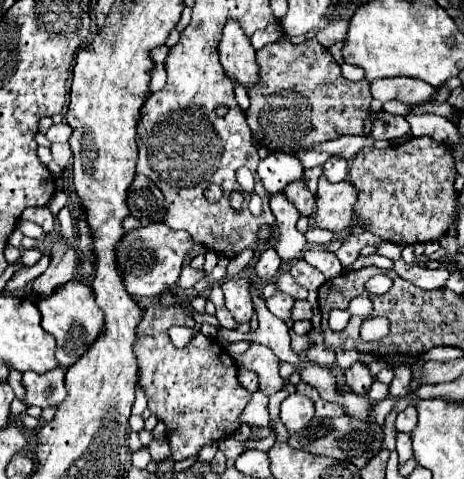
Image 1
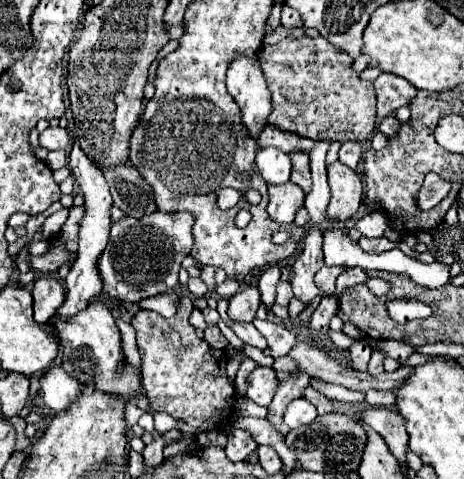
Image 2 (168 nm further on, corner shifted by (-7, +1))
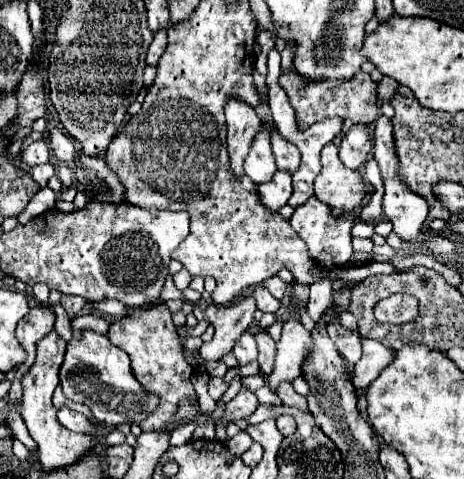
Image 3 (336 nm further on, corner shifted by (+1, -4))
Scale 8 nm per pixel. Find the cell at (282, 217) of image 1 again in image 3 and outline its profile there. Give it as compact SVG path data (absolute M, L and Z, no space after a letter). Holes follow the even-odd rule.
M276 172L272 182L258 186L258 196L262 206L266 206L272 214L278 214L278 210L286 206L292 196L292 176L284 172Z

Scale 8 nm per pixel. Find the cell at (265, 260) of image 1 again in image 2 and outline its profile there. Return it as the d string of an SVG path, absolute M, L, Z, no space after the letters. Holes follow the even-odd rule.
M276 265L268 267L266 273L258 281L258 289L262 293L262 303L268 305L268 307L272 307L274 301L276 301L276 285L278 285L278 281L280 281L280 269Z

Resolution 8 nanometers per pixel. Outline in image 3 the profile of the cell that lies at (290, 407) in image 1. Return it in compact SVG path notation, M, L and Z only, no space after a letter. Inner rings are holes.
M280 416L278 420L276 420L276 424L278 424L278 430L284 434L284 436L290 436L294 430L296 430L296 420L292 418L292 416Z

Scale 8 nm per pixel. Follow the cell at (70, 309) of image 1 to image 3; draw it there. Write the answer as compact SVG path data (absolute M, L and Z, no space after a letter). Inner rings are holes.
M80 330L80 338L72 338L68 342L60 368L60 386L66 398L86 404L94 418L108 426L118 426L124 422L140 424L156 408L156 396L144 392L140 382L136 382L130 370L128 354L94 330Z

